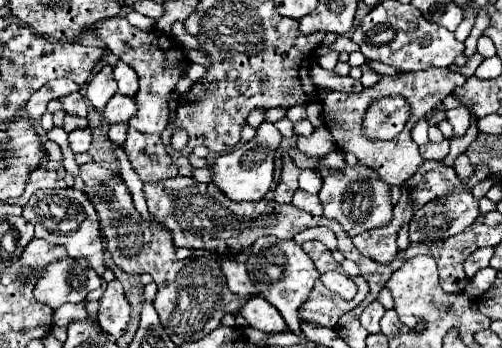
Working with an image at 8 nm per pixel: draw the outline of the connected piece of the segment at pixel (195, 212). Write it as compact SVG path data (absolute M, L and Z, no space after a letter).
M171 177L157 183L143 185L143 193L147 199L147 209L161 227L171 233L175 247L187 249L205 249L211 253L233 255L245 247L251 247L263 235L275 235L279 239L293 239L297 233L315 227L327 225L337 235L337 249L343 251L345 257L353 259L353 253L359 253L349 235L335 219L315 217L307 211L297 209L295 205L281 205L277 201L259 199L255 203L235 203L227 199L213 183L197 183L193 177Z

